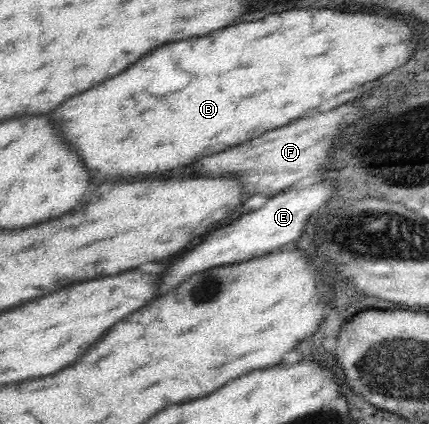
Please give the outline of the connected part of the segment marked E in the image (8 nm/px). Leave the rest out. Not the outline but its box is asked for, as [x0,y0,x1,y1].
[158,183,334,297]

